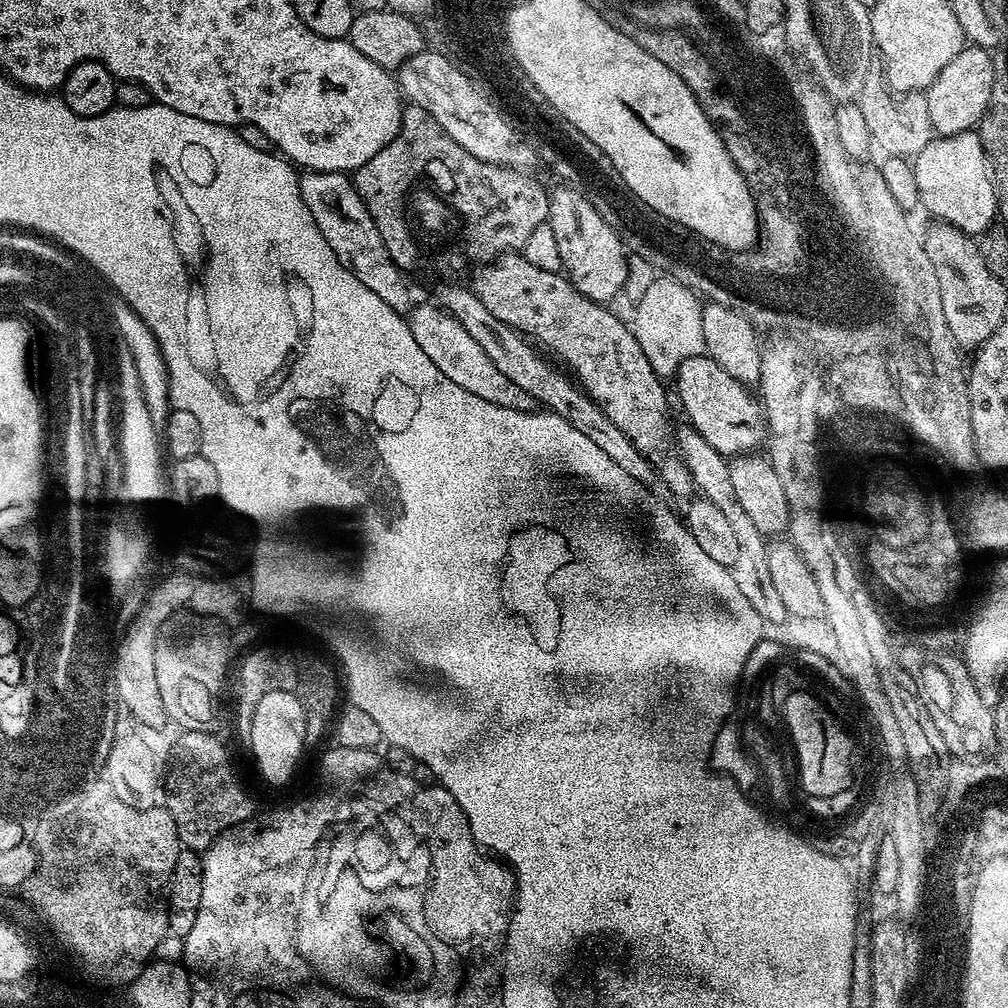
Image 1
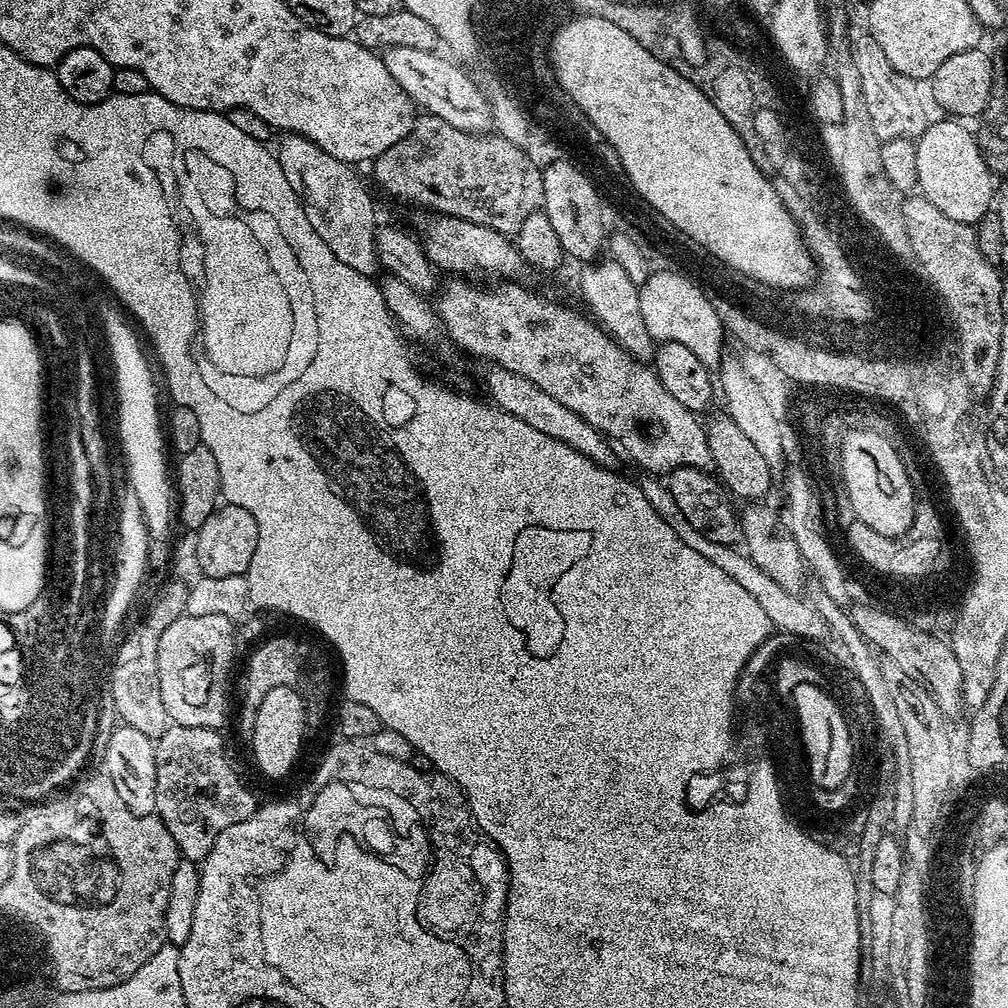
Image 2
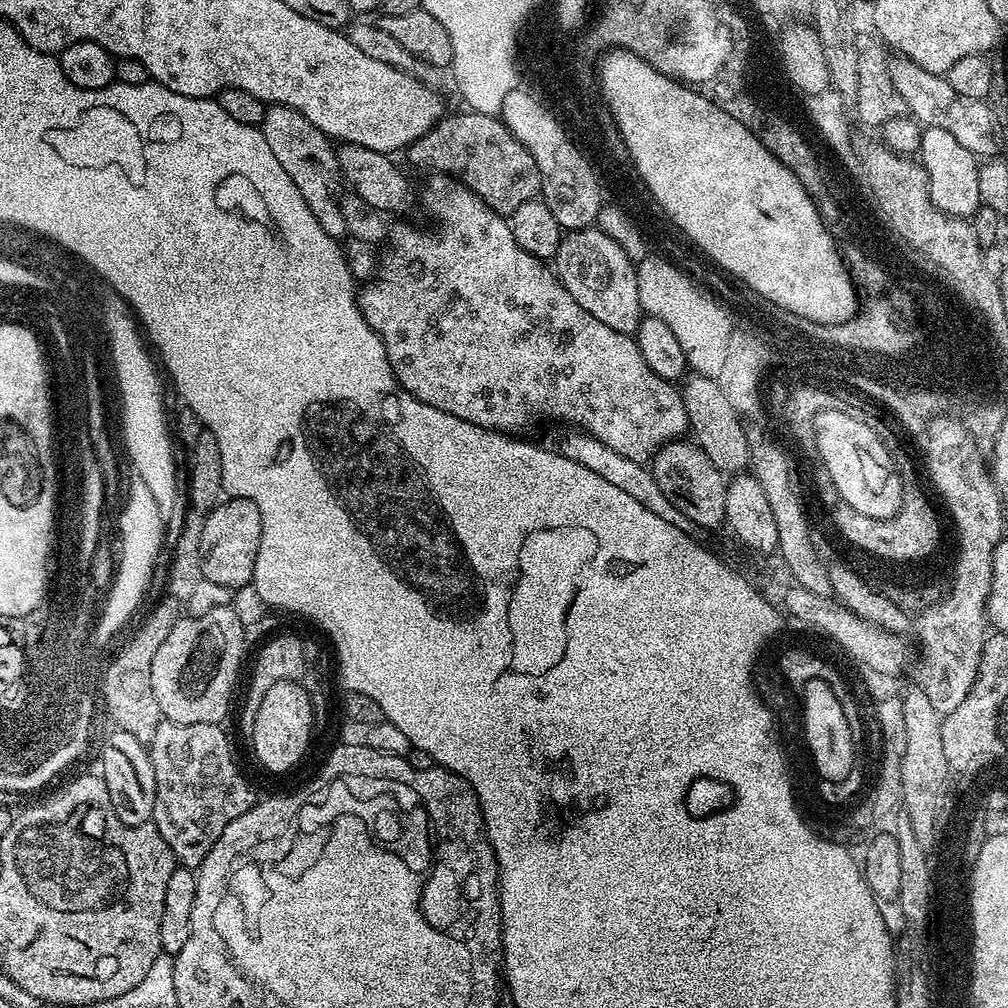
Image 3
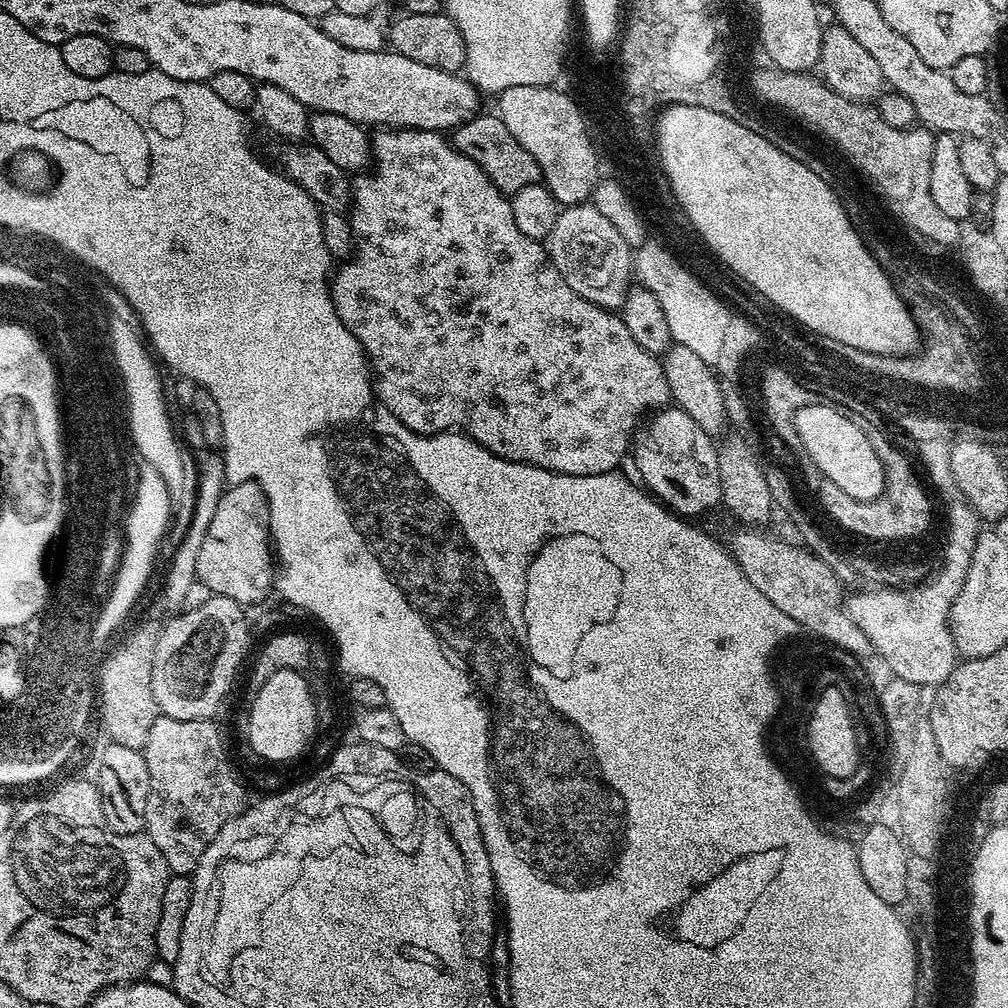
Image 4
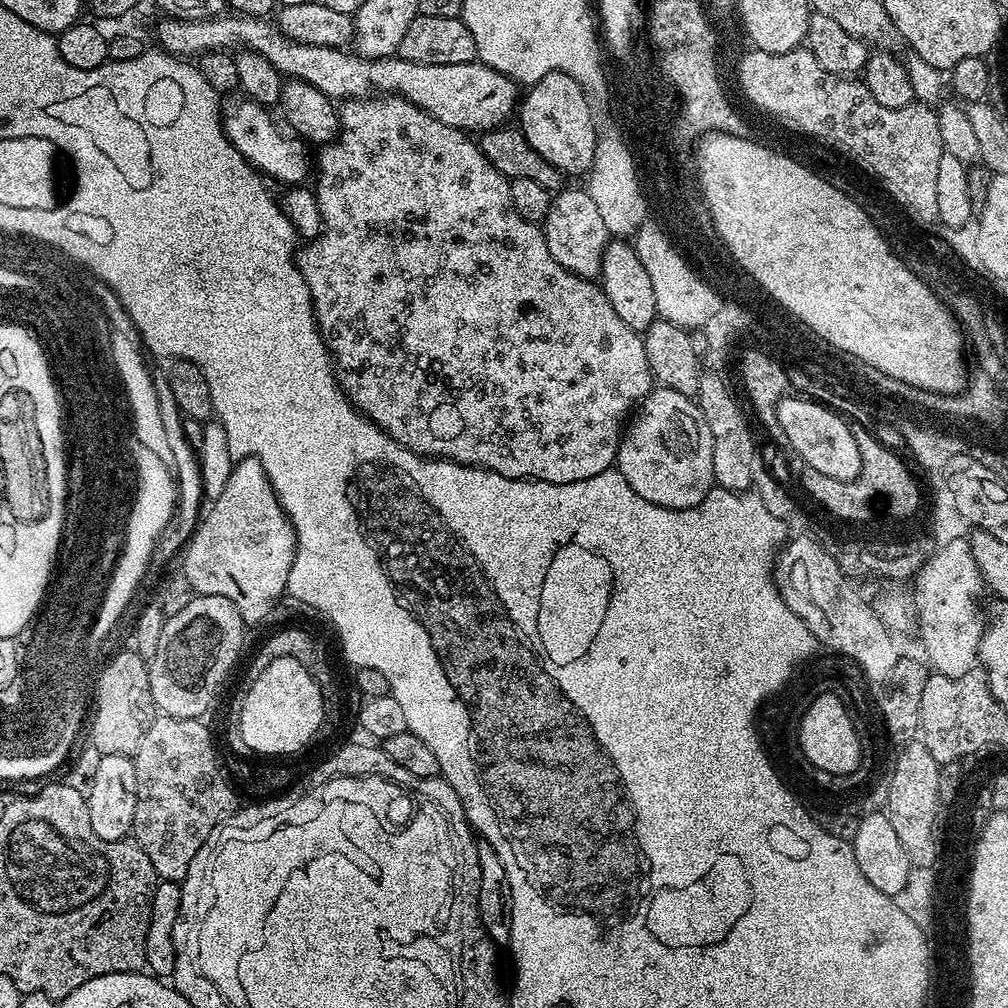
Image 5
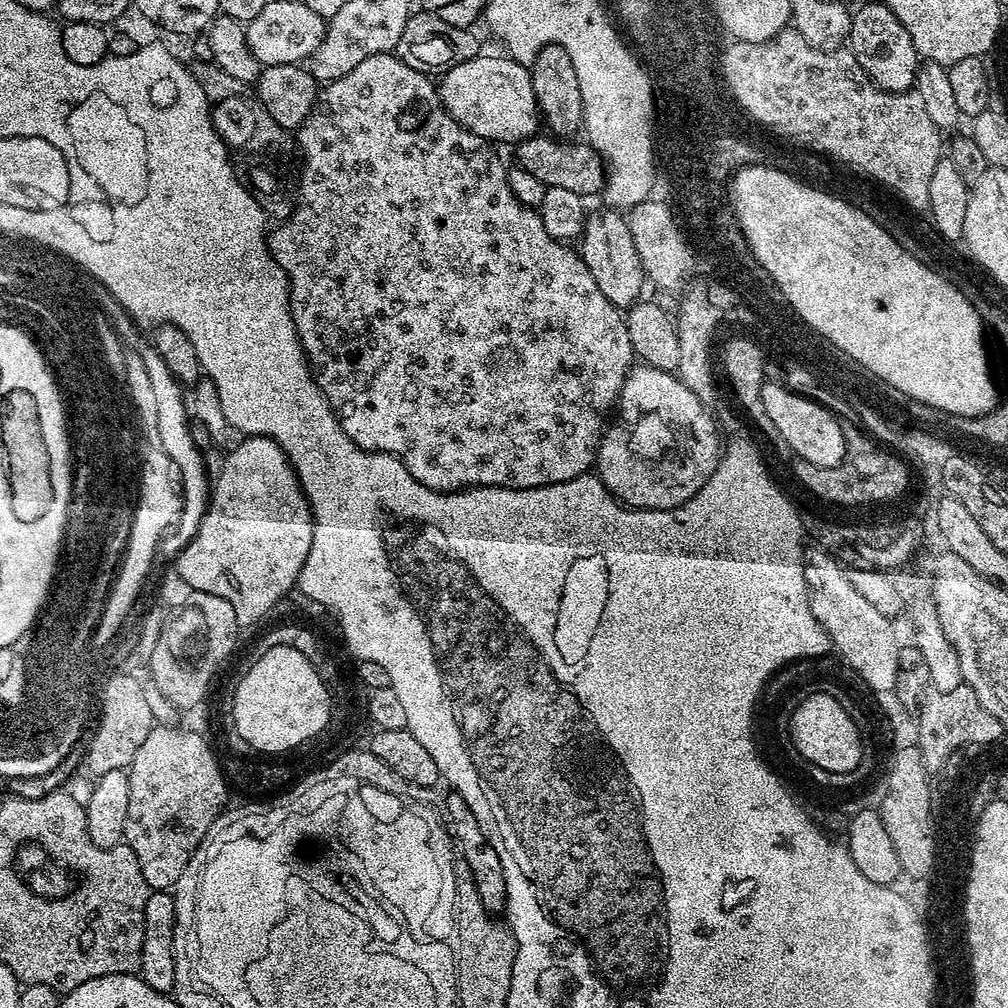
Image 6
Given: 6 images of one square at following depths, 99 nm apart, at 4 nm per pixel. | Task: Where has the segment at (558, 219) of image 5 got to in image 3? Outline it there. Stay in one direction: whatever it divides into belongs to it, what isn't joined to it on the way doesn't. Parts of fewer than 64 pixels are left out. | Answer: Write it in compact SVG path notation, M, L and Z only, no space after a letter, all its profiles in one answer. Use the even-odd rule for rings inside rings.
M598 226L573 229L560 240L554 257L554 271L563 282L565 290L588 314L612 330L633 335L644 317L638 294L635 263Z

